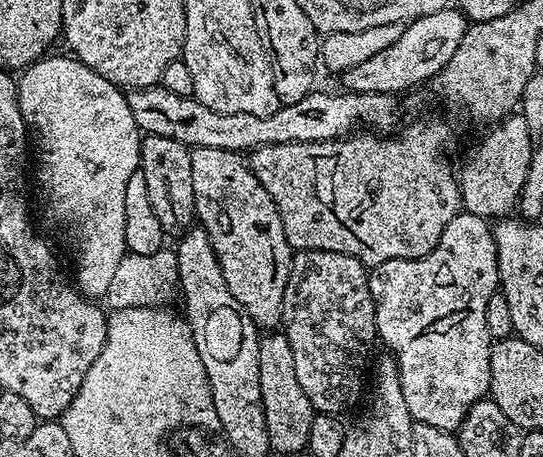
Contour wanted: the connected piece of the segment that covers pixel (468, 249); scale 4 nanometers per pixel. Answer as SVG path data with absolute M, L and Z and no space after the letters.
M464 210L458 212L451 222L447 222L447 230L443 230L443 238L427 254L418 260L388 260L382 264L372 265L369 274L369 289L371 298L375 306L375 322L377 323L377 334L380 343L385 343L388 351L394 360L397 361L398 368L401 369L401 389L403 399L407 402L407 410L413 415L414 421L427 426L435 426L439 430L447 430L456 433L460 429L461 423L467 418L467 412L475 402L486 399L489 396L489 383L491 382L491 341L487 330L487 302L491 302L491 294L499 291L501 279L499 278L499 258L497 257L497 247L493 237L493 229L490 221L484 216L476 216Z

